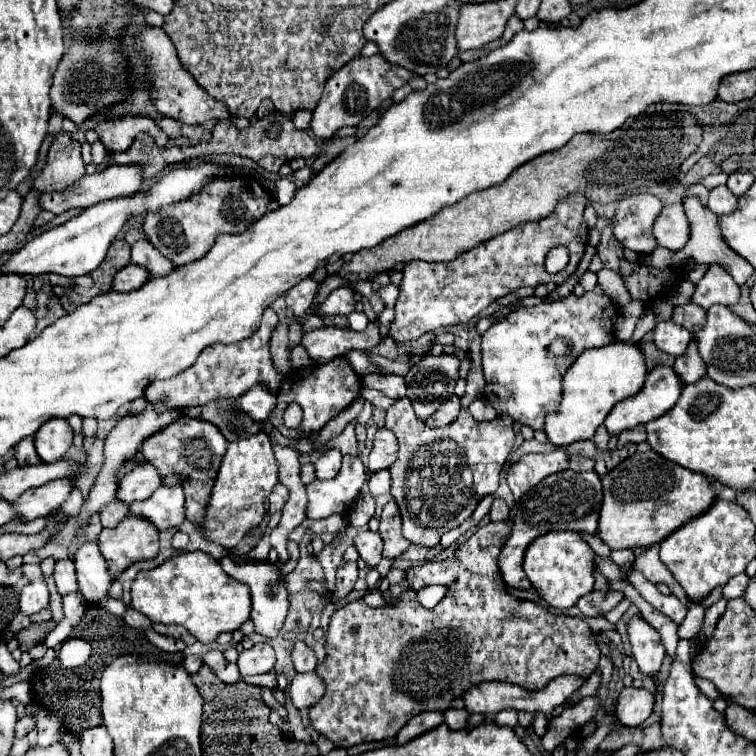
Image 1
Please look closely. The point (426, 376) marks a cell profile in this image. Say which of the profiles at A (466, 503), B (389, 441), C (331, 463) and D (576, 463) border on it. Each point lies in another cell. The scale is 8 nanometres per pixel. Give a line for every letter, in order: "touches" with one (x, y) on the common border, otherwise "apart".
A: touches (413, 408)
B: apart
C: apart
D: apart

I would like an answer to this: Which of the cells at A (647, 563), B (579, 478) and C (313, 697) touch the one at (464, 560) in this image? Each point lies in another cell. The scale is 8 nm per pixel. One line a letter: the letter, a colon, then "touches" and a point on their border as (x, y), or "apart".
A: apart
B: touches (498, 556)
C: touches (325, 688)

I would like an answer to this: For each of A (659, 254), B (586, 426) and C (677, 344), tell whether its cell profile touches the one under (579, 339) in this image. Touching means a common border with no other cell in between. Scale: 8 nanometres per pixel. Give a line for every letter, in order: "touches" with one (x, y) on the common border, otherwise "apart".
A: apart
B: touches (564, 376)
C: apart

